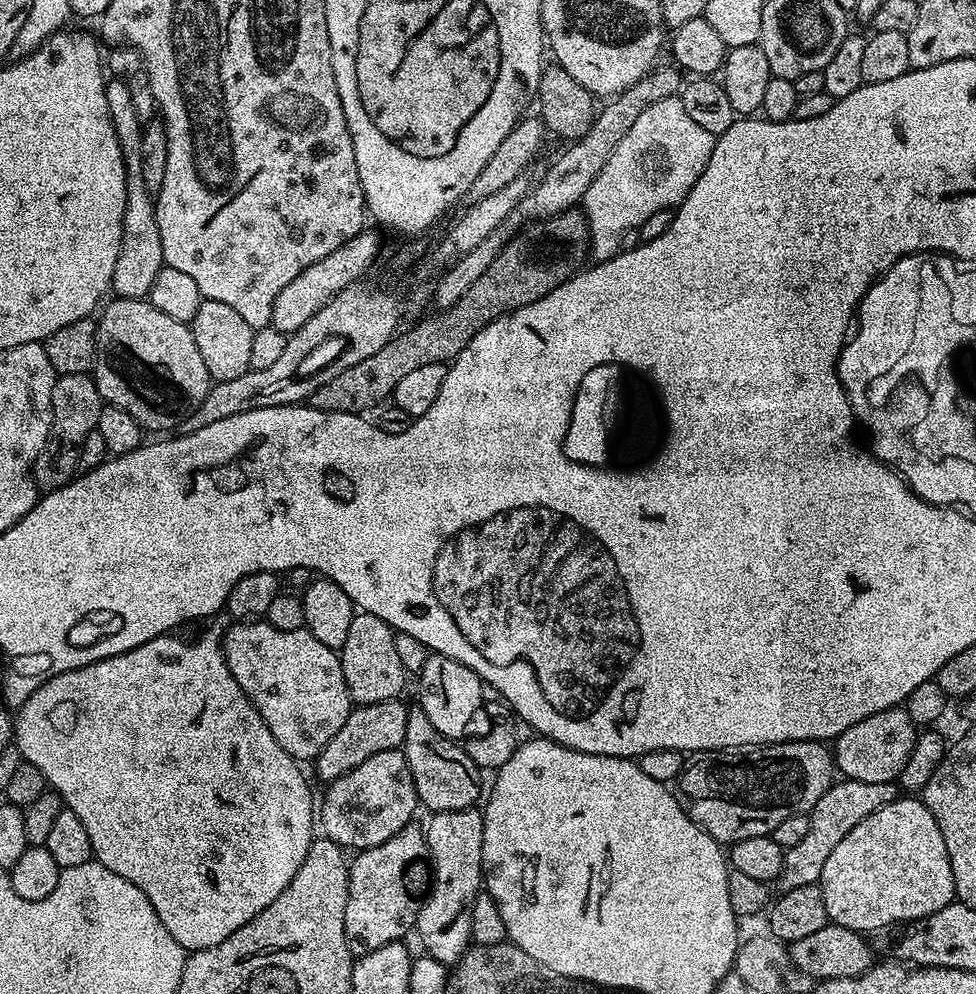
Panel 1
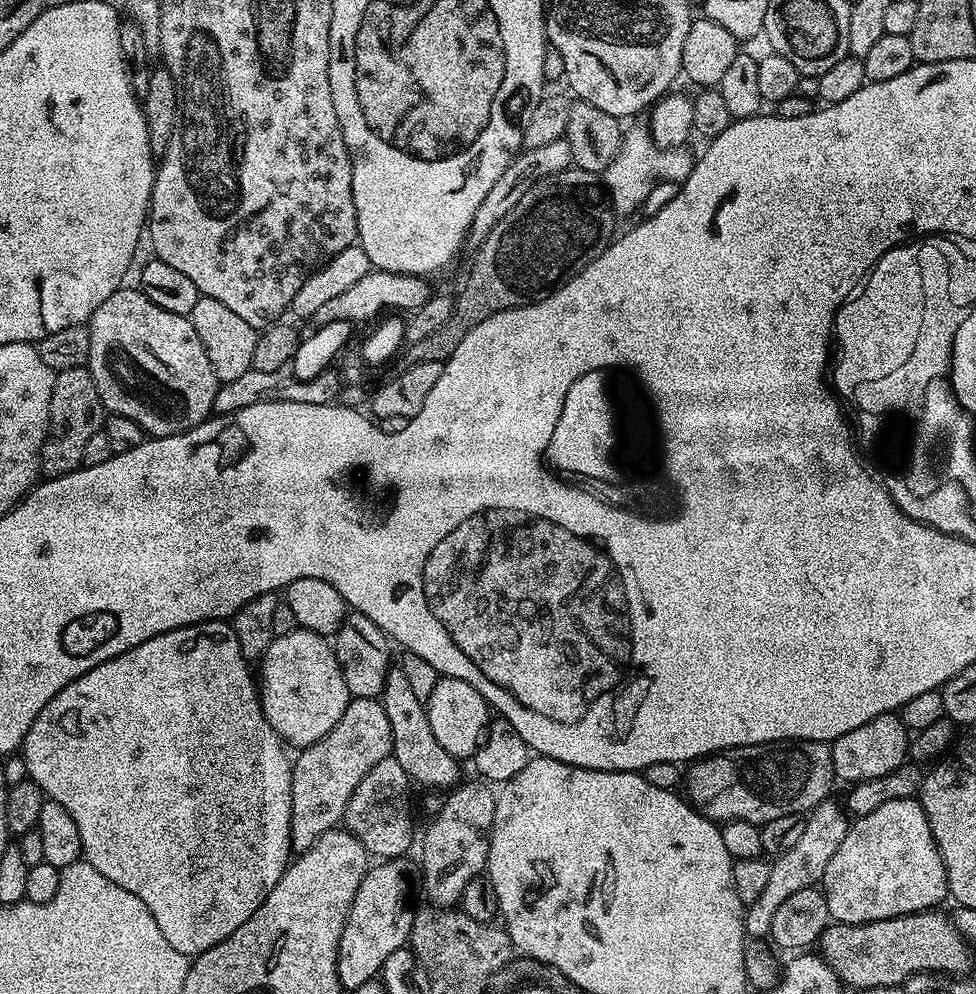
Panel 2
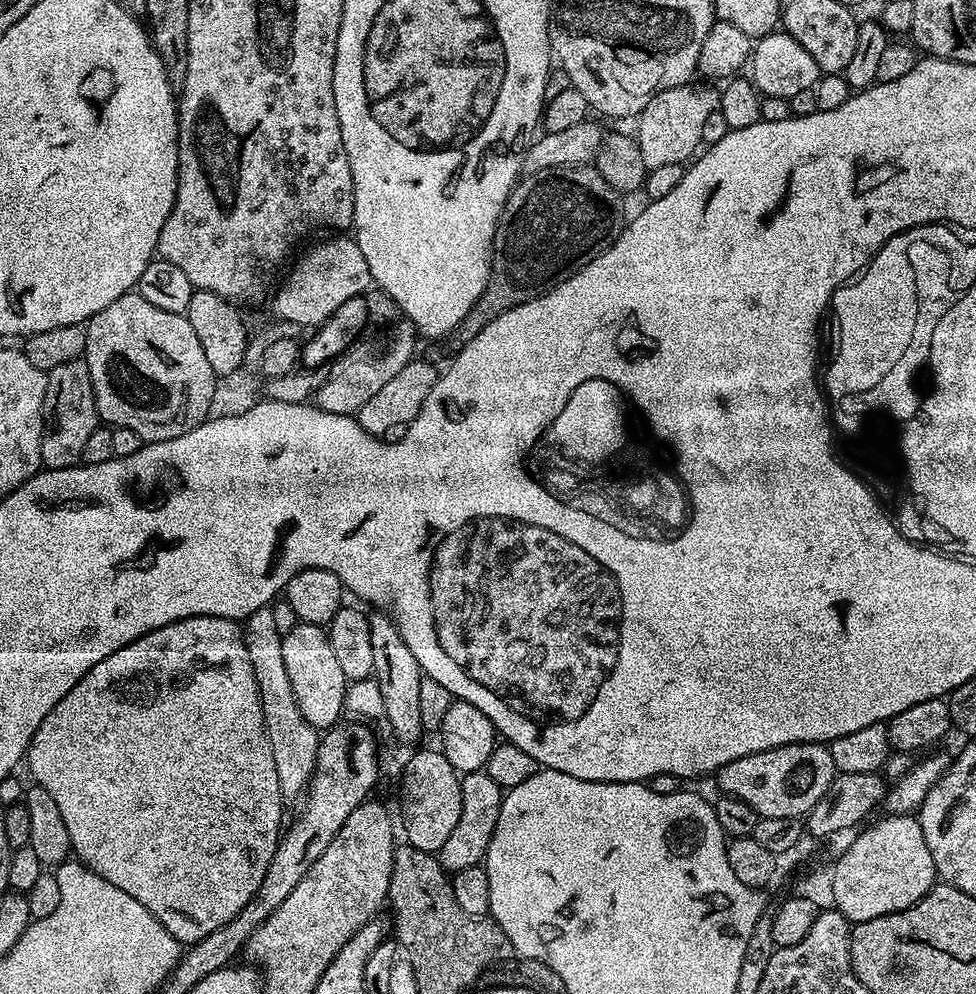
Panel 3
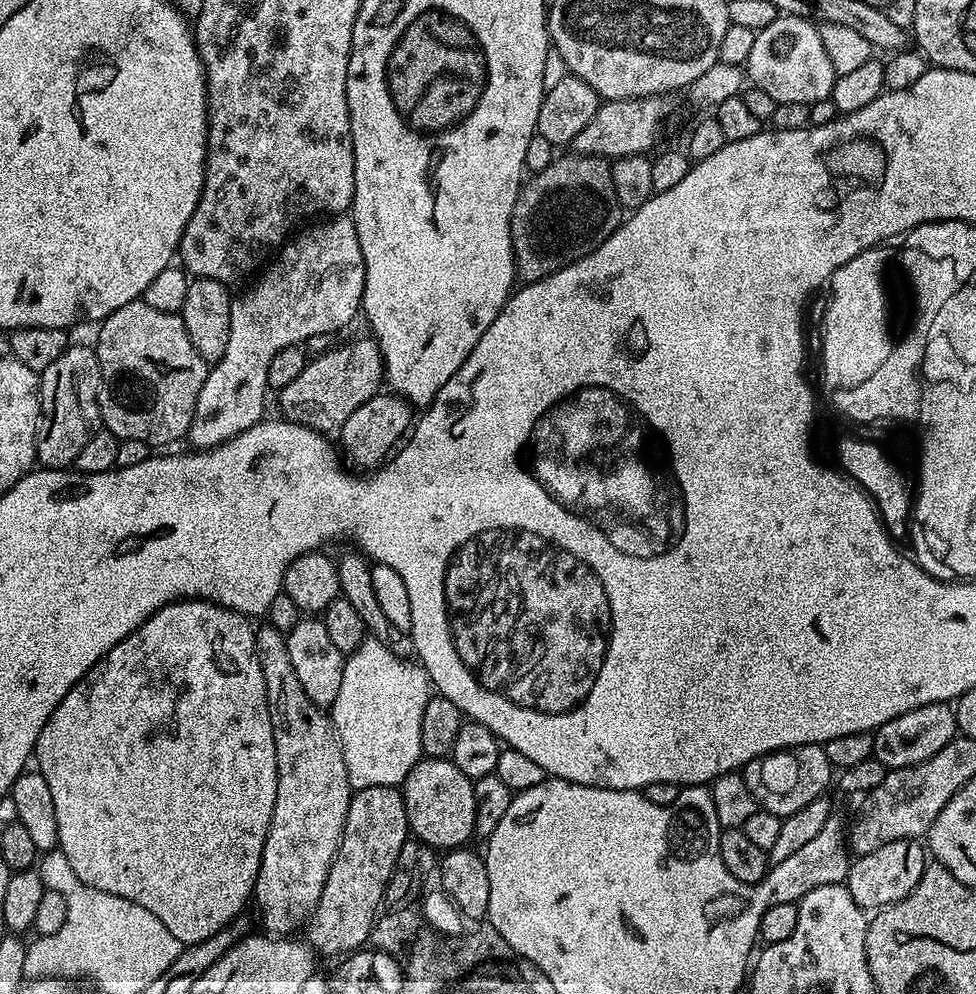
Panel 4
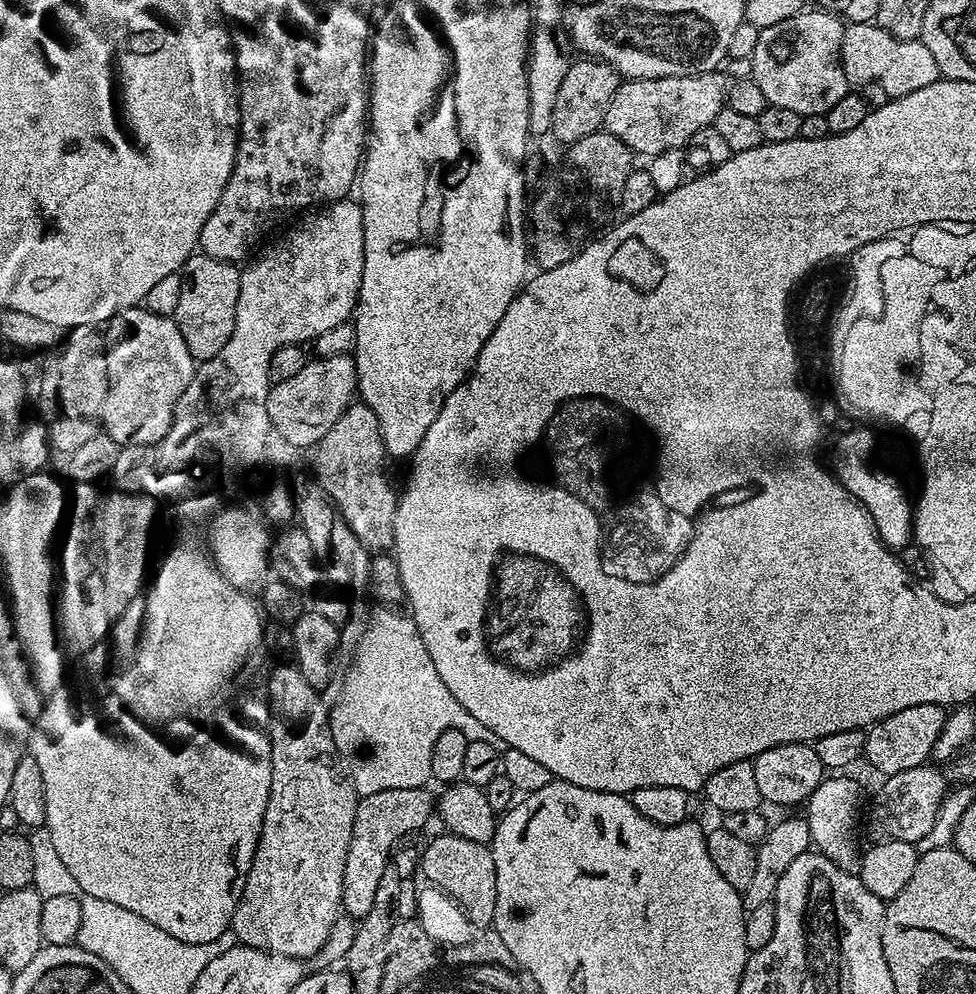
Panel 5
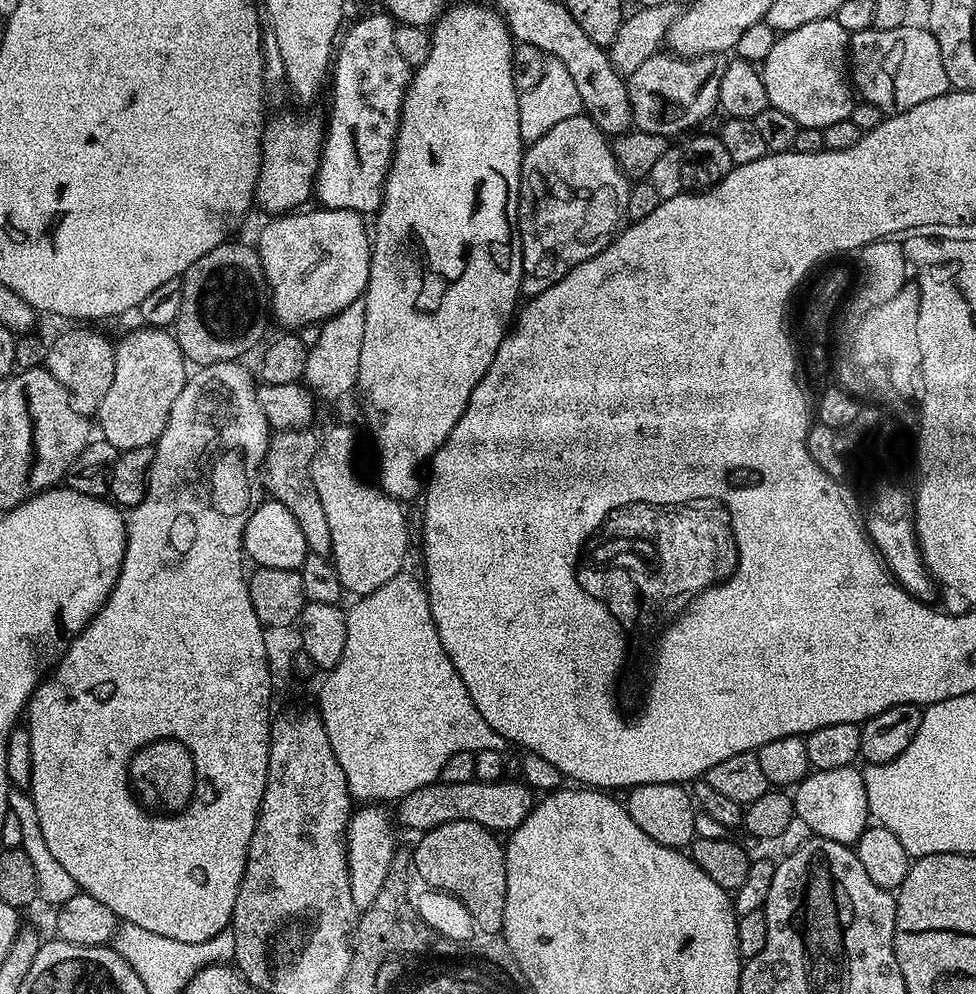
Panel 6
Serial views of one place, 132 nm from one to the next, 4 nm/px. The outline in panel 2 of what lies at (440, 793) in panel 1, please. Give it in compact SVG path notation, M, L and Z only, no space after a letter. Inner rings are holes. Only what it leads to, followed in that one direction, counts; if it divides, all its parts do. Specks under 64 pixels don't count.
M398 666L389 667L384 683L384 691L378 697L386 710L386 718L390 718L390 734L392 735L392 756L402 766L409 780L421 784L424 788L451 789L461 779L461 761L446 754L442 750L438 738L434 738L434 730L430 730L430 718L425 701L419 700L406 679L406 674Z

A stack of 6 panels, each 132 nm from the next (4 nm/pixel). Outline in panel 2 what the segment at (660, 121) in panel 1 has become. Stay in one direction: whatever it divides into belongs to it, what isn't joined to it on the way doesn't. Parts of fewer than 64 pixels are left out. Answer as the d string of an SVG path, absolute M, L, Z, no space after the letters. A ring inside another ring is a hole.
M647 127L632 128L623 133L620 149L616 157L602 173L602 183L608 189L608 199L617 213L635 213L646 202L646 194L654 190L656 184L674 182L680 184L690 174L694 156L683 147L659 148L652 140Z

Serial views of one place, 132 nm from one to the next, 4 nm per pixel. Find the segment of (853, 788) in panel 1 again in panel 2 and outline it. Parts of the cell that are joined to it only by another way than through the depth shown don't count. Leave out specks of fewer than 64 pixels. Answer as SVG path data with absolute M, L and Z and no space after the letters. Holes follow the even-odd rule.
M829 798L816 804L807 815L806 829L801 840L792 850L786 850L785 854L775 857L771 863L769 885L762 890L761 897L747 907L742 918L745 933L751 939L765 939L772 931L775 911L782 906L782 902L786 902L795 891L815 887L823 879L826 866L841 846L850 827L845 809L841 805L839 807L834 800Z

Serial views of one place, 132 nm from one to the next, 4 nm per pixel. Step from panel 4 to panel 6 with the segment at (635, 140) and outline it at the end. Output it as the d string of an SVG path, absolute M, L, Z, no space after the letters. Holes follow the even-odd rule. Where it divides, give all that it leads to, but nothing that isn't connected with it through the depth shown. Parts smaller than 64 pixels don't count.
M660 50L655 55L647 57L633 73L626 76L628 85L628 97L632 107L632 122L639 131L650 134L662 134L669 138L675 138L679 132L700 124L713 111L717 111L720 99L718 98L718 86L722 86L722 74L726 70L729 57L724 54L715 56L680 56L669 54Z

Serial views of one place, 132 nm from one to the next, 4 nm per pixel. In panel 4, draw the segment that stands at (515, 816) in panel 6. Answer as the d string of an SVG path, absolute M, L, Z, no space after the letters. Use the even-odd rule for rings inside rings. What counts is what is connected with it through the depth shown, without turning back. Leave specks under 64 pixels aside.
M370 786L353 791L352 801L346 814L346 826L336 856L332 859L326 886L322 886L318 906L306 924L307 943L317 953L325 952L328 956L334 955L335 952L347 954L363 949L369 943L372 926L376 923L378 913L381 911L380 904L385 903L384 891L390 882L394 866L398 862L398 854L404 851L409 840L410 831L404 805L404 793L399 787Z

